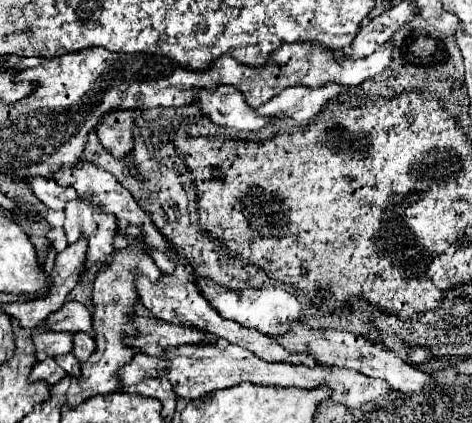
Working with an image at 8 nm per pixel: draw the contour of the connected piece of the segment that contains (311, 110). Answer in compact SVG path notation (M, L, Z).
M325 84L321 88L305 88L305 86L293 86L283 92L279 92L271 102L263 104L255 110L255 114L271 118L271 120L285 120L293 118L297 122L307 122L319 114L319 106L327 100L339 96L339 94L359 94L359 86L339 86L339 84Z

